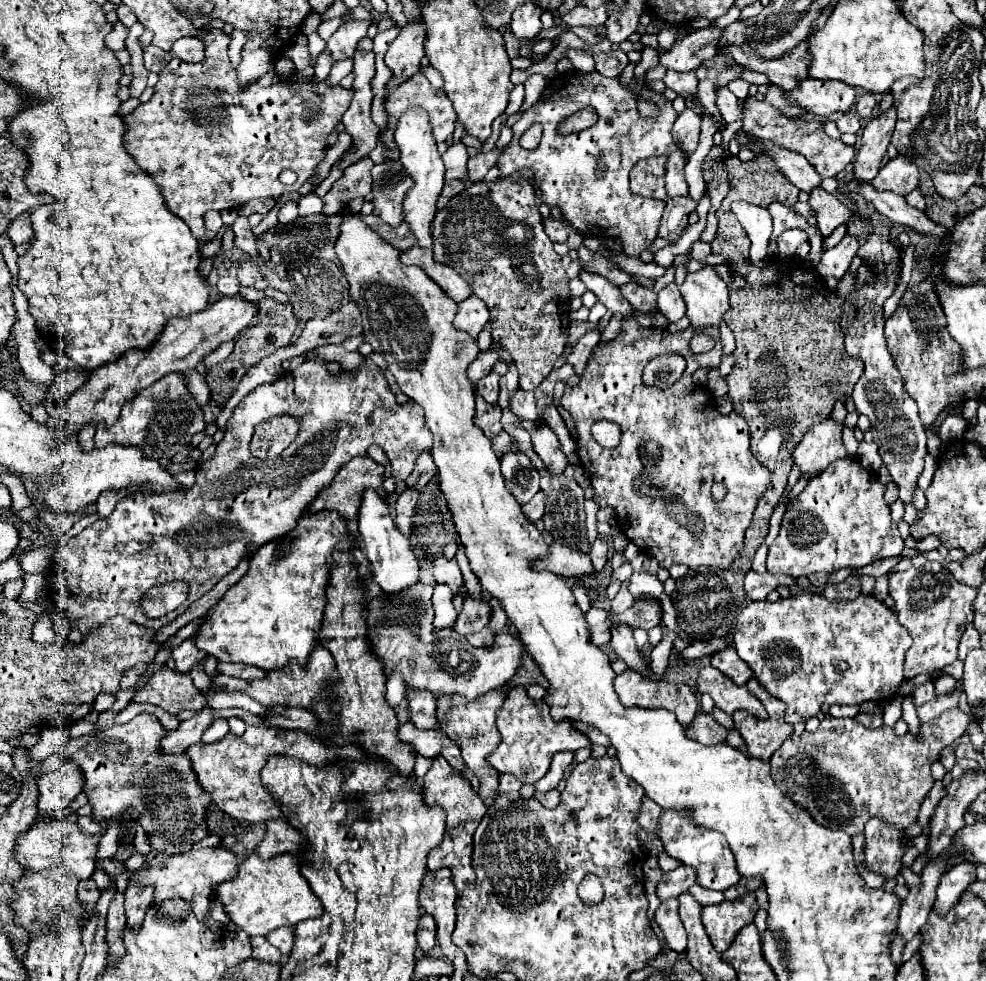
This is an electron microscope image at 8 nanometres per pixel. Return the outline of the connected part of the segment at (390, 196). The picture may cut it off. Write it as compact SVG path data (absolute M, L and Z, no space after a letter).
M388 160L382 164L374 164L372 168L372 204L376 214L398 228L402 222L402 198L412 186L410 176L404 172L402 164L396 160Z

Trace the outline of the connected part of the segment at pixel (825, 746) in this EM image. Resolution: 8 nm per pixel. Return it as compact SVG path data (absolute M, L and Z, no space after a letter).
M952 708L944 712L942 716L926 722L922 726L922 732L912 736L910 732L904 736L896 736L892 728L864 728L854 718L824 718L816 732L804 732L802 736L792 734L786 738L786 742L776 750L770 758L770 774L776 782L776 786L784 788L788 796L794 798L794 802L804 808L818 824L828 826L830 830L844 830L846 834L854 836L864 830L864 824L876 816L884 822L906 830L910 824L916 822L920 804L928 790L934 784L934 778L930 774L932 762L938 760L940 750L952 744L960 734L966 732L970 724L970 714L960 712L958 708Z

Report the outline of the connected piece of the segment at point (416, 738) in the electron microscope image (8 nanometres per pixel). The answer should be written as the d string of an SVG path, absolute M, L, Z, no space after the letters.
M406 722L398 728L398 738L406 744L412 744L422 756L442 756L454 770L464 768L460 748L442 730L418 730L412 726L412 722Z

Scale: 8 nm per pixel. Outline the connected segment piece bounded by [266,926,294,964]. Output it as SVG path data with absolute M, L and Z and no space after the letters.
M284 926L284 928L280 928L280 930L274 930L272 934L268 934L266 936L268 938L268 942L272 944L272 946L276 946L284 956L284 960L282 960L282 964L286 962L286 958L288 958L288 954L292 952L292 946L294 946L294 928L290 928L290 926Z

